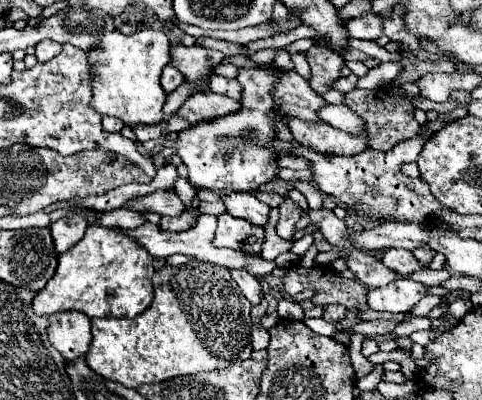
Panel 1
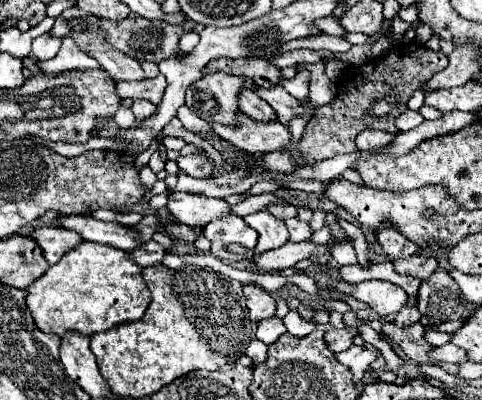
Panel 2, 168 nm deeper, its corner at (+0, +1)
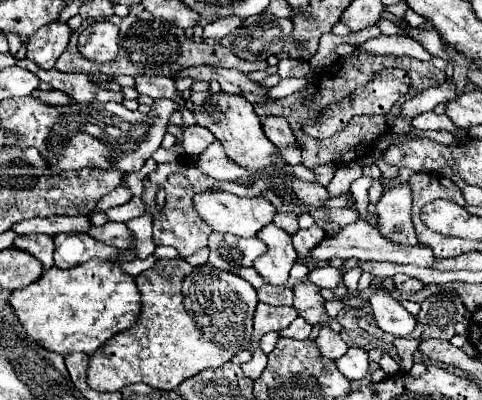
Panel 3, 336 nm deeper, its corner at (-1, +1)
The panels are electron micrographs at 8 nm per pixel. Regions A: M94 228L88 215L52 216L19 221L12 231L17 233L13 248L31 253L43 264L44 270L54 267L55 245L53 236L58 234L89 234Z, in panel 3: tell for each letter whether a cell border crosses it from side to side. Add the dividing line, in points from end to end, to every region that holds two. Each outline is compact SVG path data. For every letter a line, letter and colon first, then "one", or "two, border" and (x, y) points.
A: two, border (17, 235), (43, 232), (52, 236)

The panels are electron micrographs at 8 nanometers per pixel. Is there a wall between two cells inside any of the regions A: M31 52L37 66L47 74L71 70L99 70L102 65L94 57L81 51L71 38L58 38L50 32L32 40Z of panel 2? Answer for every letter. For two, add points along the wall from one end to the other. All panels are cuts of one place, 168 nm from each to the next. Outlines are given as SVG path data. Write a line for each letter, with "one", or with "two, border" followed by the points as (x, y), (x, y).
A: two, border (61, 38), (60, 46), (55, 55), (49, 59), (38, 61)

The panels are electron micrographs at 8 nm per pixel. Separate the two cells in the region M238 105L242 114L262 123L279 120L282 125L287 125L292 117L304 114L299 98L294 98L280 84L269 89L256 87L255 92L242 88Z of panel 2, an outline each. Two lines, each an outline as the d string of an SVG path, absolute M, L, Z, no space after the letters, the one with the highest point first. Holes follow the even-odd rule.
M280 84L273 85L269 89L256 87L255 92L258 97L261 97L262 100L270 105L271 109L274 109L277 120L282 125L287 125L292 117L304 114L299 98L294 98Z
M242 88L238 97L238 105L242 114L250 116L250 119L256 122L270 123L277 121L274 109L271 109L270 105L251 89Z

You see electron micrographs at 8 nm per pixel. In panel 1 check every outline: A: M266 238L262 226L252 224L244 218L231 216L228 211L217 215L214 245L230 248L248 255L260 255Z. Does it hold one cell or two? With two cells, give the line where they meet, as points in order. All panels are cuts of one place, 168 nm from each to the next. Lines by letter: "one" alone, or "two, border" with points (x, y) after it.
A: one

